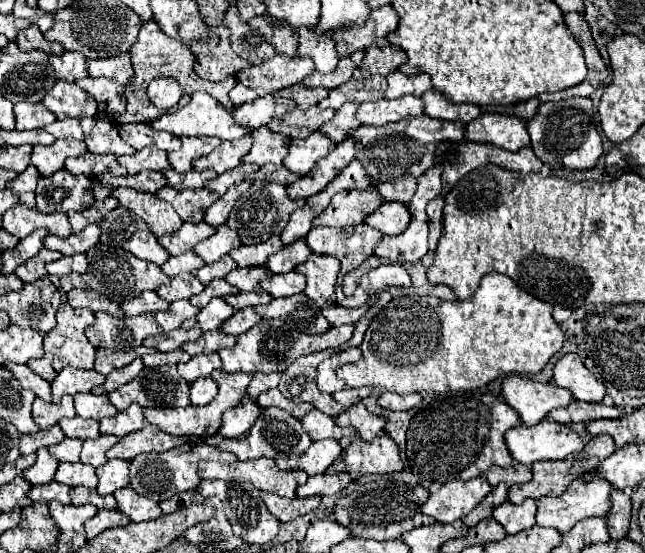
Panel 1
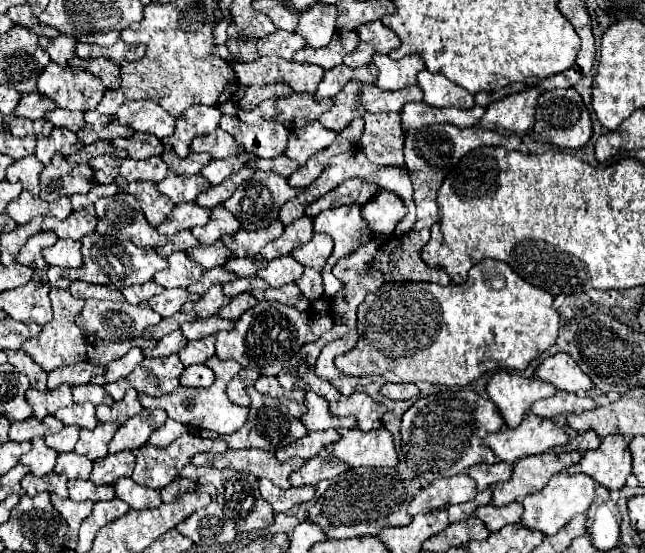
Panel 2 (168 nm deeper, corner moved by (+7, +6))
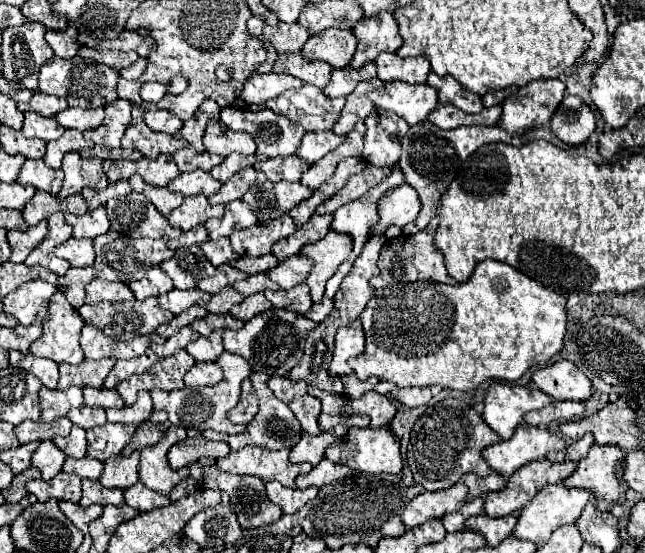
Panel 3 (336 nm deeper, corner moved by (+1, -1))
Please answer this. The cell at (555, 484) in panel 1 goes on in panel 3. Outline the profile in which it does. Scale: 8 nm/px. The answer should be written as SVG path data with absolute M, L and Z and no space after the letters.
M538 460L518 468L518 472L514 472L508 478L504 490L488 492L484 496L484 512L492 518L502 518L522 510L546 484L560 484L562 479L572 475L577 463L570 461L561 463L560 474L556 466L558 464L552 464L548 460Z

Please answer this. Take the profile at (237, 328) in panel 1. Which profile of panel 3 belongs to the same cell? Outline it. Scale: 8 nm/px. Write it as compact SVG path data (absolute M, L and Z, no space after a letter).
M256 292L256 294L244 298L242 304L236 304L236 306L230 310L230 314L232 314L234 318L240 318L240 320L246 322L246 320L250 320L252 316L256 316L256 314L260 314L260 312L266 312L266 310L270 310L270 308L272 308L272 304L266 300L266 296L264 296L262 292Z

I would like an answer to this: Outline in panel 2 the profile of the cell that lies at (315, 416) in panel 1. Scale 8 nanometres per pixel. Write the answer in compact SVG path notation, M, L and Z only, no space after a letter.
M306 393L304 399L306 405L306 413L300 417L300 421L306 425L308 431L322 431L322 429L350 429L356 427L356 419L354 417L332 417L330 411L326 409L328 403L314 393Z

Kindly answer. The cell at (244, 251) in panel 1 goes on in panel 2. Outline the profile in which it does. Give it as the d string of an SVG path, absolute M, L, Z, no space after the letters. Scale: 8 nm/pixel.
M274 221L266 229L258 229L252 233L238 231L234 235L226 235L222 241L232 251L234 257L254 257L266 243L278 239L282 235L282 229L284 229L284 225L280 221Z

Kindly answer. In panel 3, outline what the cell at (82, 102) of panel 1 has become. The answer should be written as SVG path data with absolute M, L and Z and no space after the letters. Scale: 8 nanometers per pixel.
M54 56L40 68L38 90L44 94L54 94L54 96L66 98L68 104L76 106L76 108L100 108L100 106L108 106L114 100L118 100L118 94L116 94L118 78L120 78L118 72L114 72L112 68L106 68L104 64L98 64L94 60L86 60L82 56L74 56L70 60Z

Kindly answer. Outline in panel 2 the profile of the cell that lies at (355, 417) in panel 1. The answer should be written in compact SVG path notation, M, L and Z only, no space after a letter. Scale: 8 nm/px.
M358 391L350 397L342 397L340 401L330 403L329 411L332 416L352 416L358 421L358 429L370 431L378 425L382 415L386 413L386 407L382 403L376 403L366 393Z

